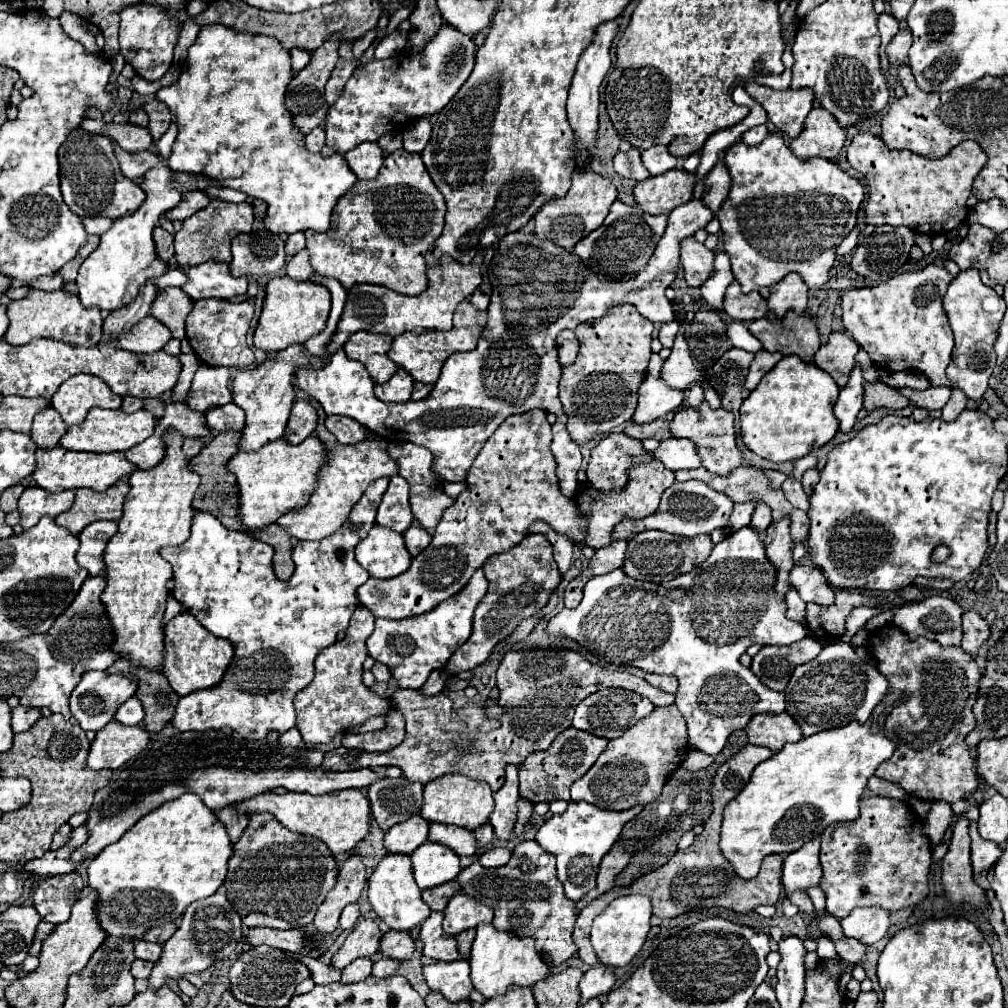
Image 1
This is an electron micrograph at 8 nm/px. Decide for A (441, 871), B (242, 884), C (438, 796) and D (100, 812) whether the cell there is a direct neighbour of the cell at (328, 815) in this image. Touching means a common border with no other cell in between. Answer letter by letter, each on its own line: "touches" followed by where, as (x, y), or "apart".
A: apart
B: touches (295, 831)
C: apart
D: touches (326, 793)

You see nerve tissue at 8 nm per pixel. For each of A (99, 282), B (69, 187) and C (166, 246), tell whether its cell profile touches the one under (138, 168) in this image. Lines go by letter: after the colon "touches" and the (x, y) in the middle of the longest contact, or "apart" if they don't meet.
A: touches (149, 169)
B: touches (120, 168)
C: apart

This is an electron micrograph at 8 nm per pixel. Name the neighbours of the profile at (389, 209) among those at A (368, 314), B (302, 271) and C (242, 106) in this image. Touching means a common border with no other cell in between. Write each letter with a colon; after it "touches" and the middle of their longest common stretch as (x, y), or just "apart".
A: touches (393, 289)
B: touches (309, 260)
C: touches (331, 213)

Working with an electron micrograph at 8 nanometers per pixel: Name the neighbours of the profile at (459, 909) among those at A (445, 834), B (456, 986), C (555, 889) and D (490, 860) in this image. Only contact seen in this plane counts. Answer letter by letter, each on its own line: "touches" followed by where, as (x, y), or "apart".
A: apart
B: apart
C: touches (481, 902)
D: apart

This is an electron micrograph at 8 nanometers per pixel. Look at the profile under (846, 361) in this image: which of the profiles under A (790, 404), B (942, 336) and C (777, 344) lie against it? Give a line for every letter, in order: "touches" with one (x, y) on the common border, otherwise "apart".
A: touches (828, 373)
B: touches (852, 338)
C: touches (816, 352)

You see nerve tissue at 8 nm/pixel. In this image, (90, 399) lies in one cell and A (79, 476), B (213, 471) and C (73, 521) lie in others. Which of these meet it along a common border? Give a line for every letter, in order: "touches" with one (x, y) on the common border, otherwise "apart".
A: apart
B: apart
C: apart

